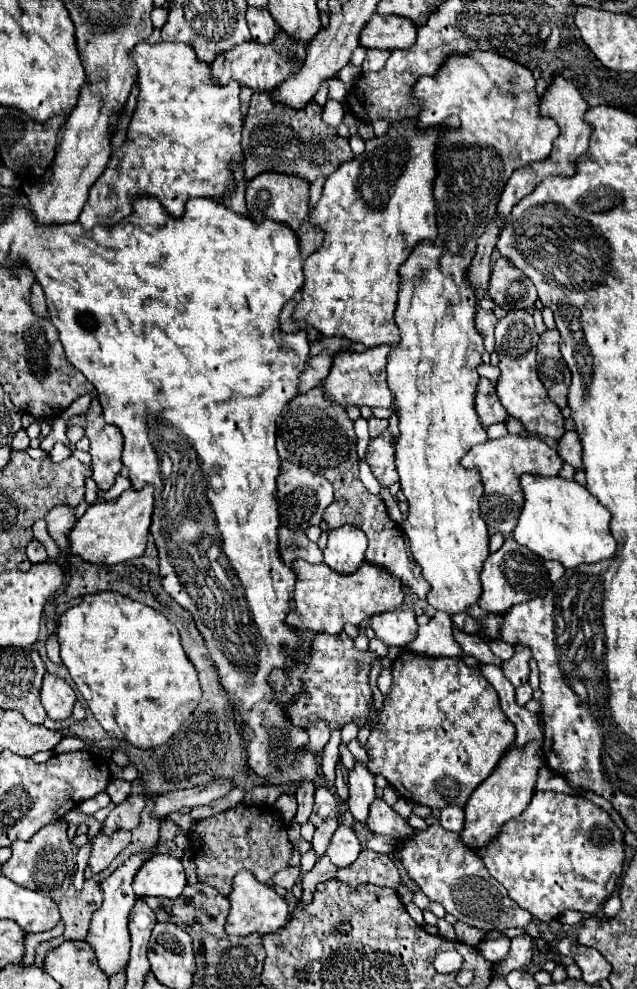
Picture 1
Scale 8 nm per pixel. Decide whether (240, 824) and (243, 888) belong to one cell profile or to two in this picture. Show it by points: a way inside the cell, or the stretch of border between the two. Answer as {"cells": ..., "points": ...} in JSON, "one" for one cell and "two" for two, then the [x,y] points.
{"cells":"two","points":[[227,896],[232,892],[234,877],[241,870],[251,871],[256,876],[256,879],[258,879],[258,881],[261,881],[262,883],[271,884]]}

